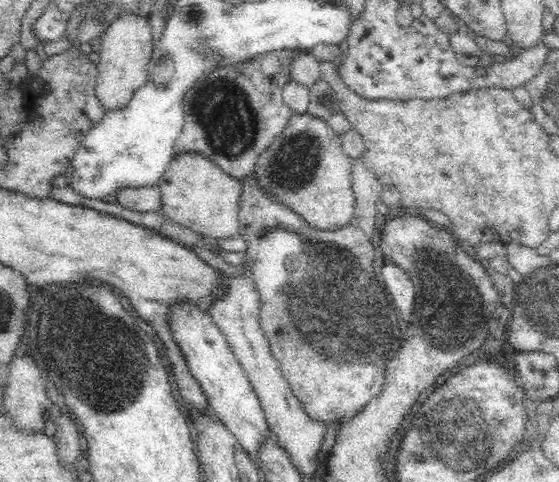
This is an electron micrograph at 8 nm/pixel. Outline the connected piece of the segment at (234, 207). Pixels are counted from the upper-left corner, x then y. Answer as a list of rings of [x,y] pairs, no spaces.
[[[182,154],[182,157],[169,163],[157,184],[162,192],[162,213],[213,241],[240,237],[239,213],[244,193],[243,182],[243,179],[225,174],[201,155]]]

